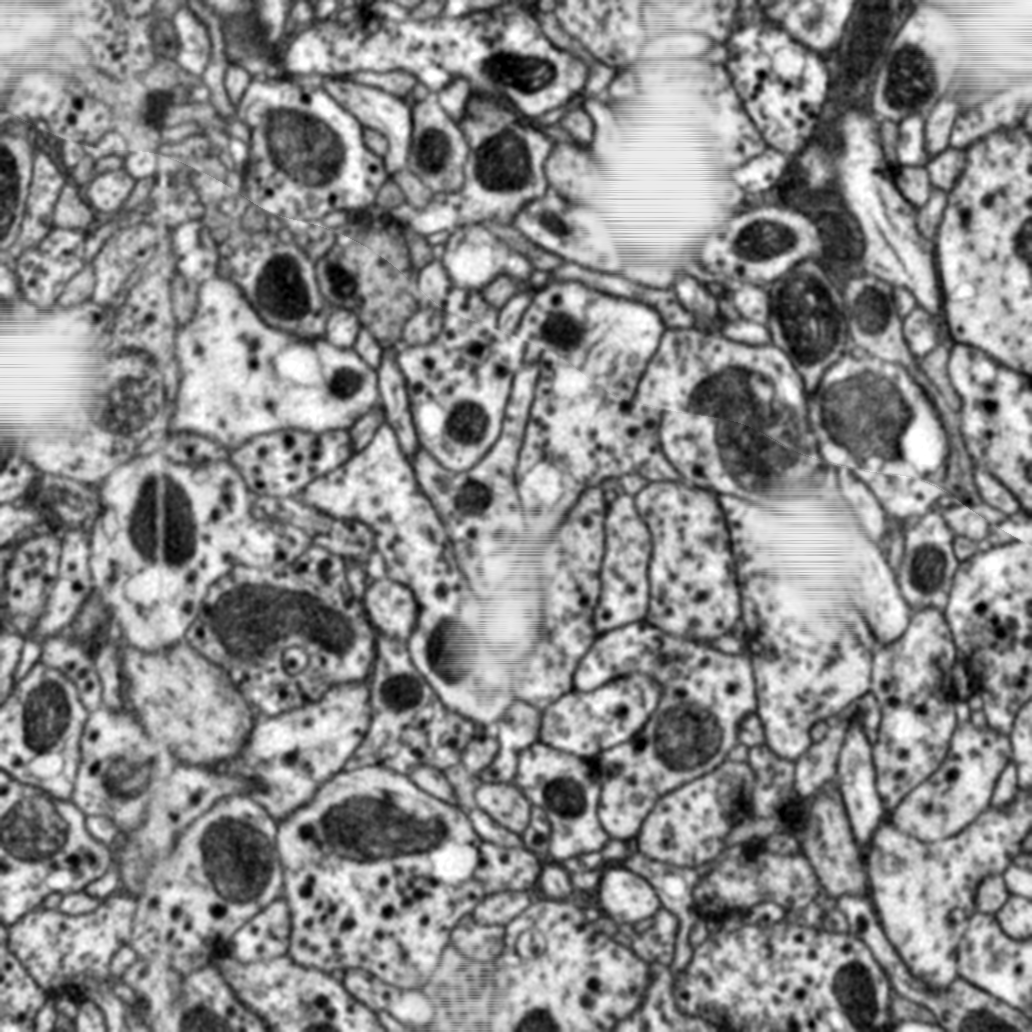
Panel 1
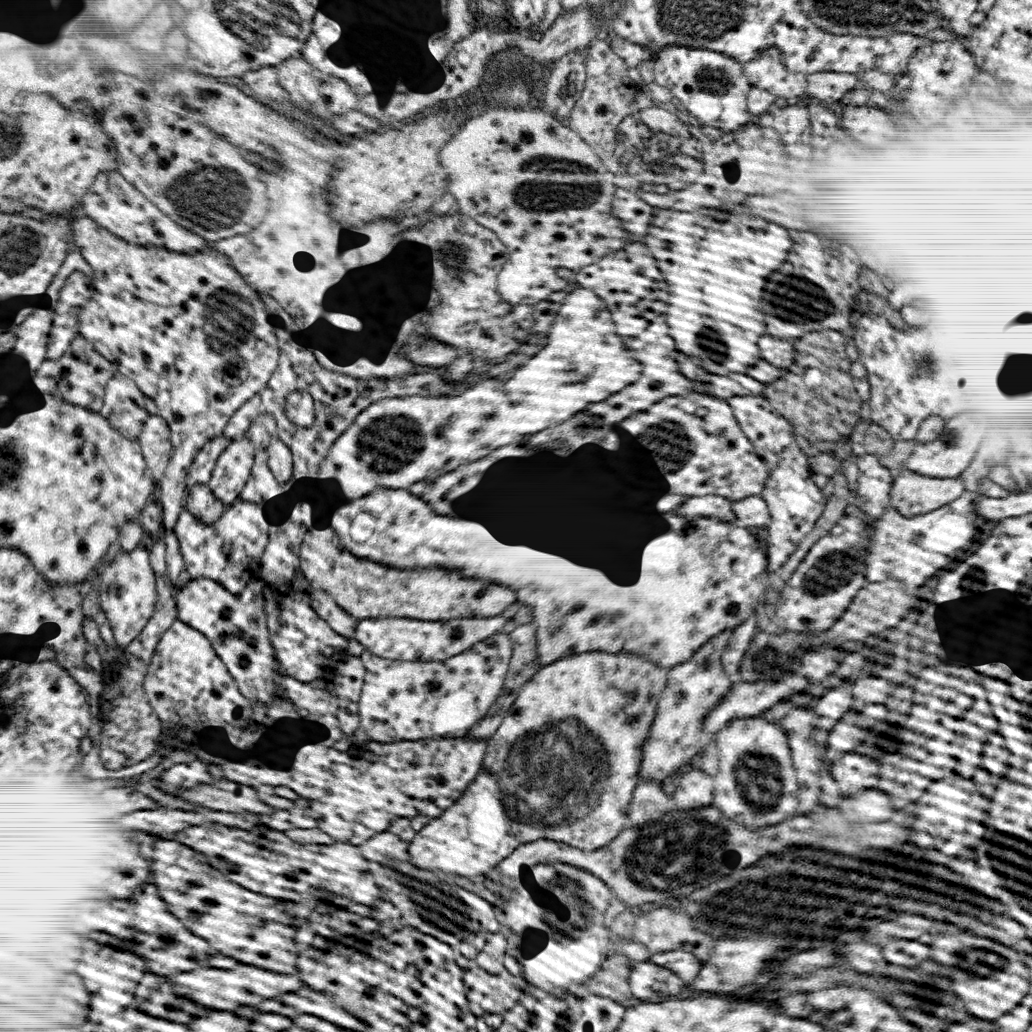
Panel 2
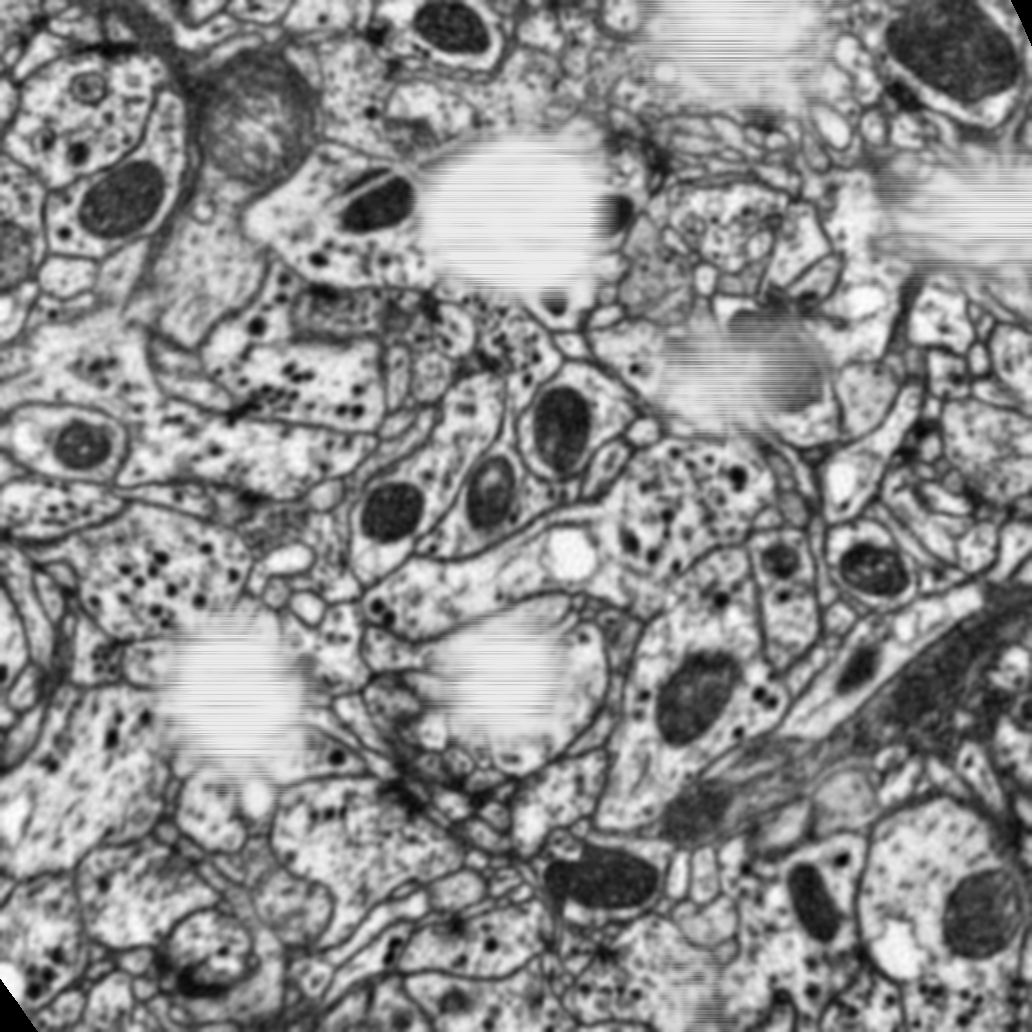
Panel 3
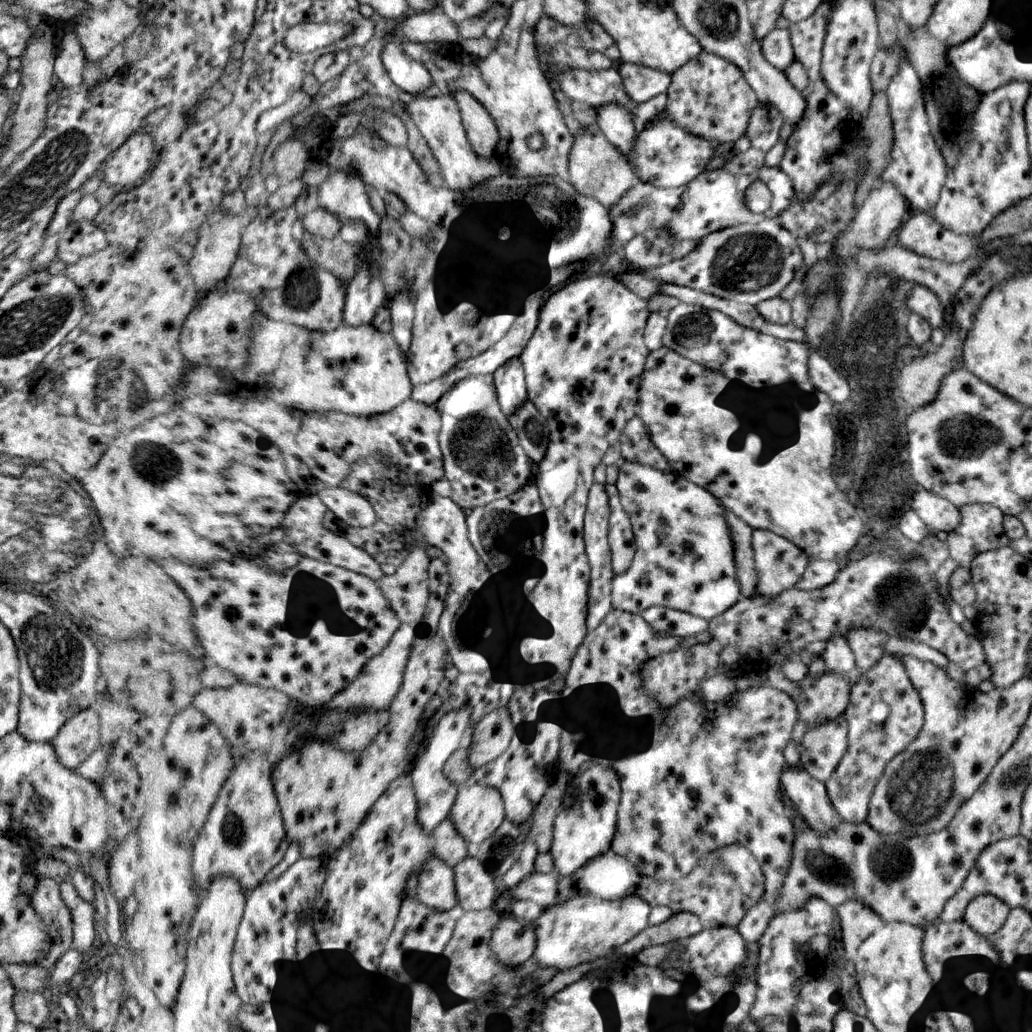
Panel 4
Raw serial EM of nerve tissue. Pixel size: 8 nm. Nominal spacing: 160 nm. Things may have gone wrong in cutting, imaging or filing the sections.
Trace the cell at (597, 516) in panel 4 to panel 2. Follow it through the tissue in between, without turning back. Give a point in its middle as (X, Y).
(363, 592)

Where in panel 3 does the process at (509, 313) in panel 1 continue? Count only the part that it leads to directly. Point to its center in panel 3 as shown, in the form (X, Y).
(609, 462)

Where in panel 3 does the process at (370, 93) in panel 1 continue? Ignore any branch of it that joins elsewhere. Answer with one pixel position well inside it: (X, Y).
(803, 245)

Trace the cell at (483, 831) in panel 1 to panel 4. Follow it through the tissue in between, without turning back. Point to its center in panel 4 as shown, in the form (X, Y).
(477, 894)

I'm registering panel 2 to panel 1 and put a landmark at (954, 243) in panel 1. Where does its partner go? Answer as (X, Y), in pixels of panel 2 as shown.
(744, 1010)

